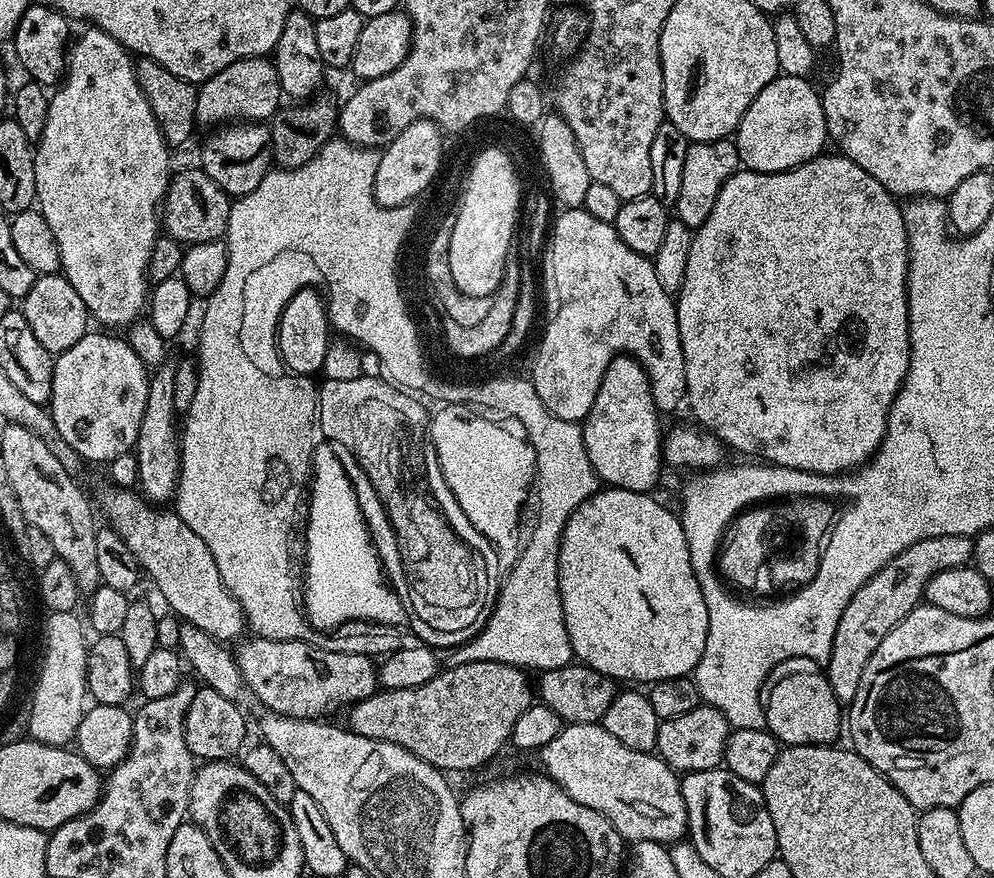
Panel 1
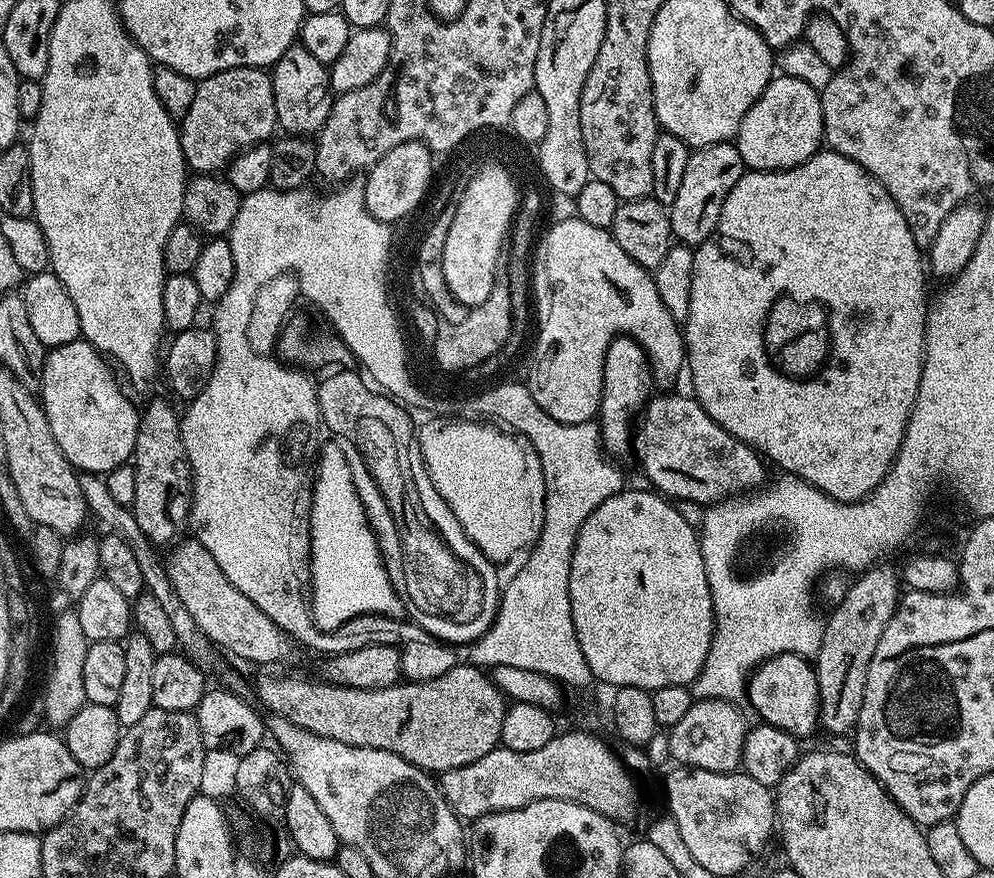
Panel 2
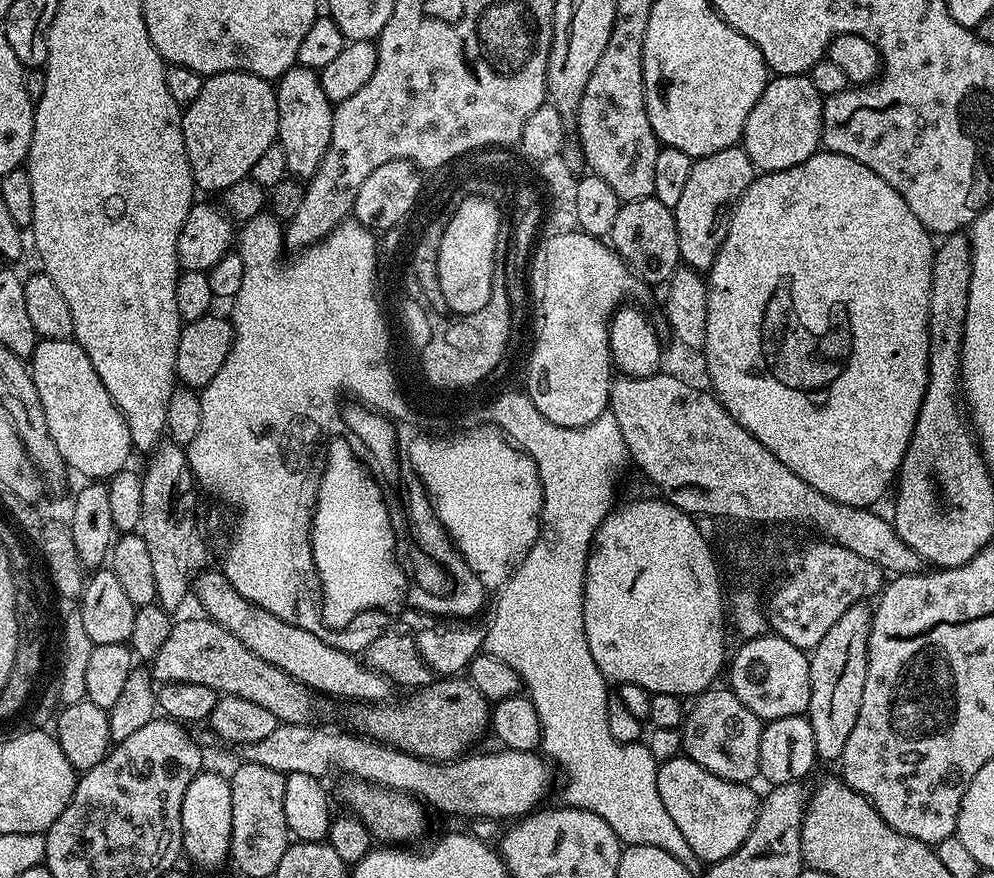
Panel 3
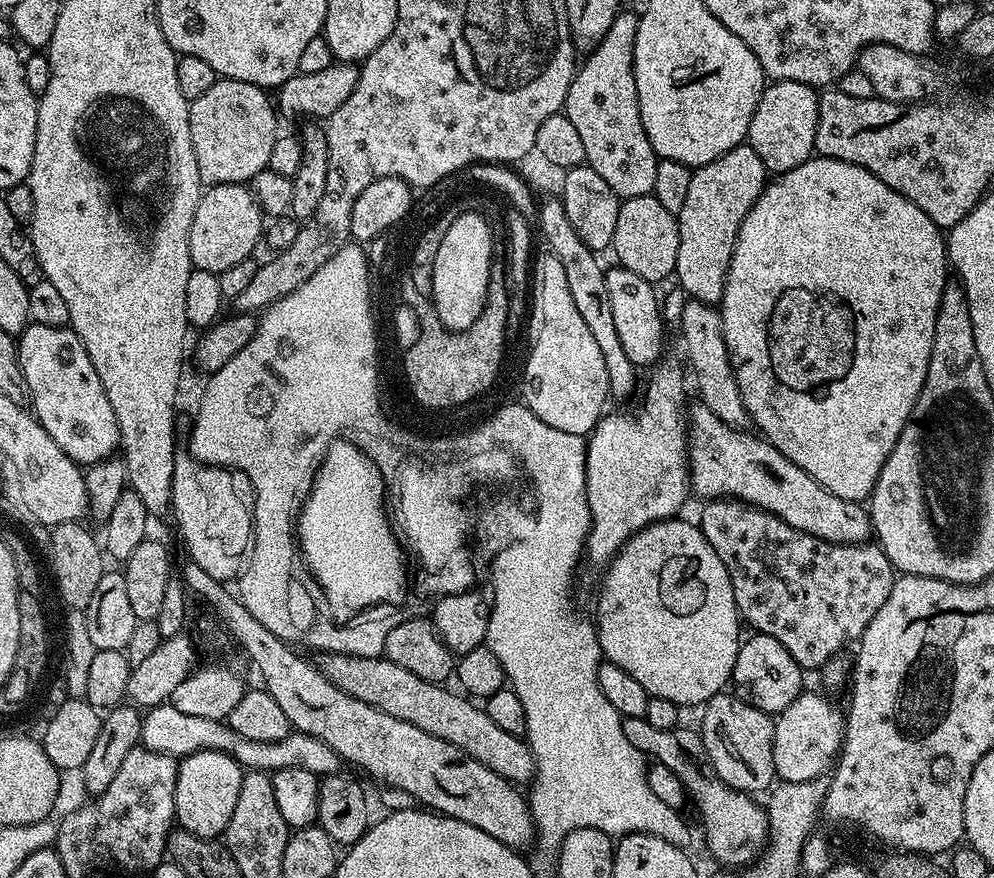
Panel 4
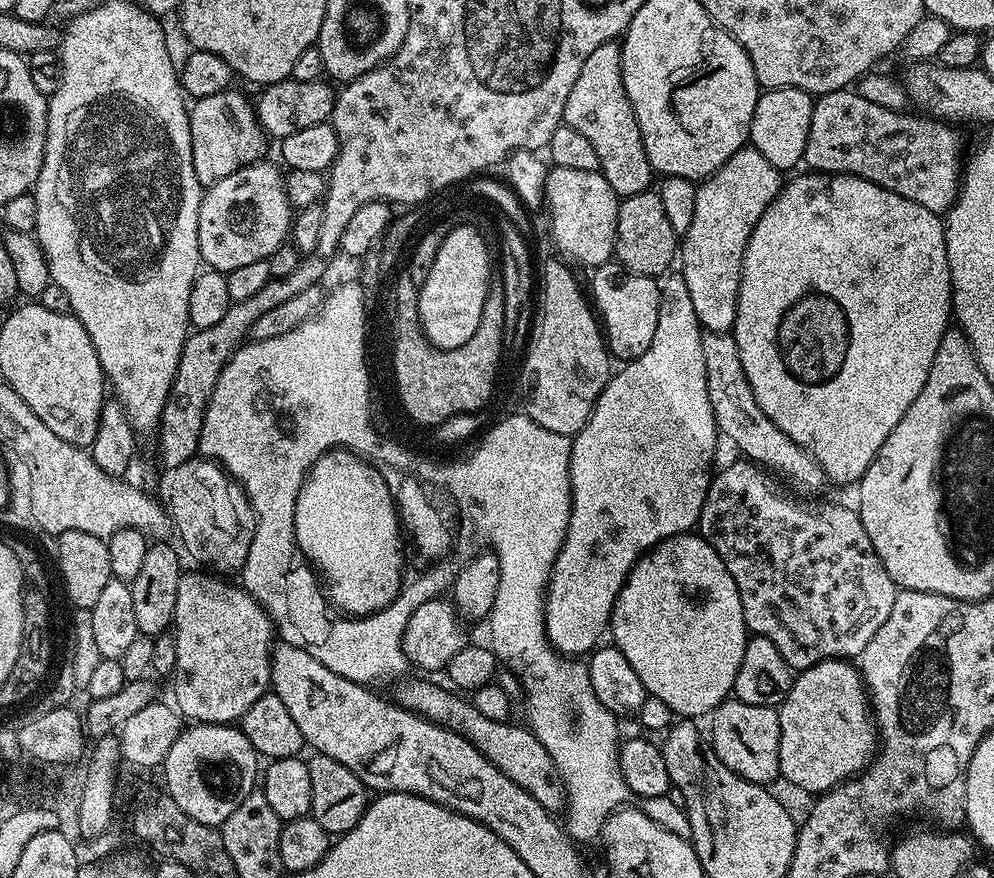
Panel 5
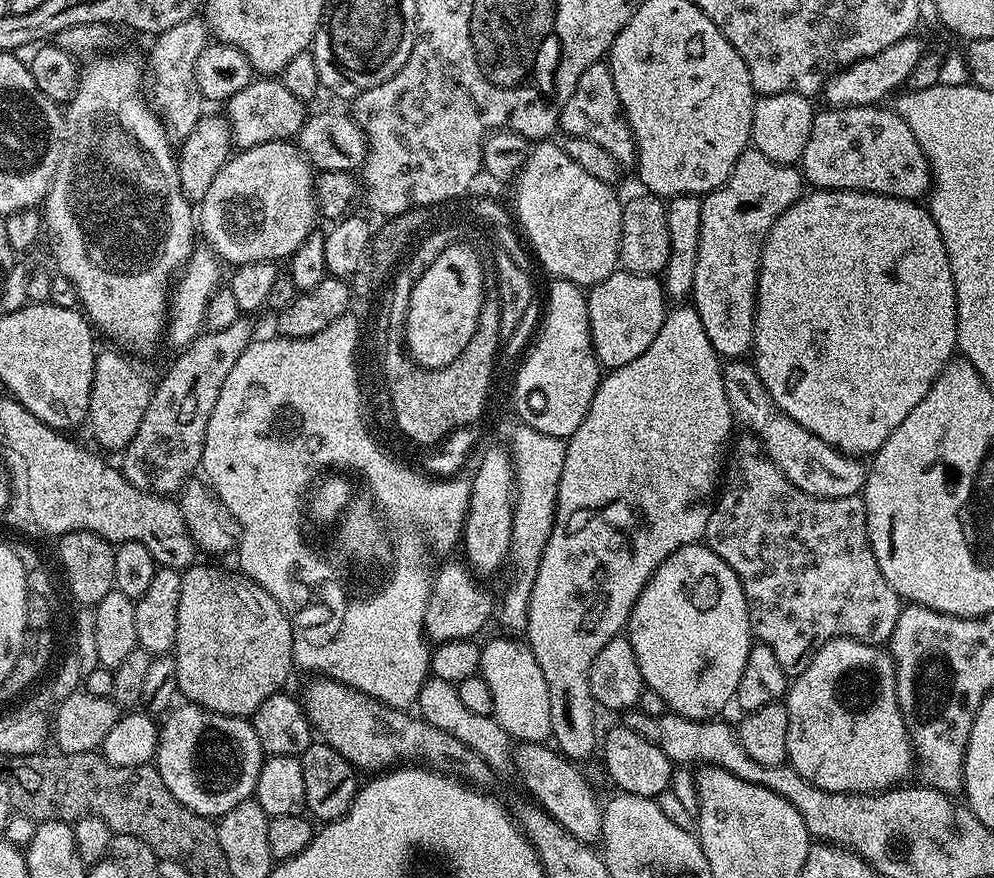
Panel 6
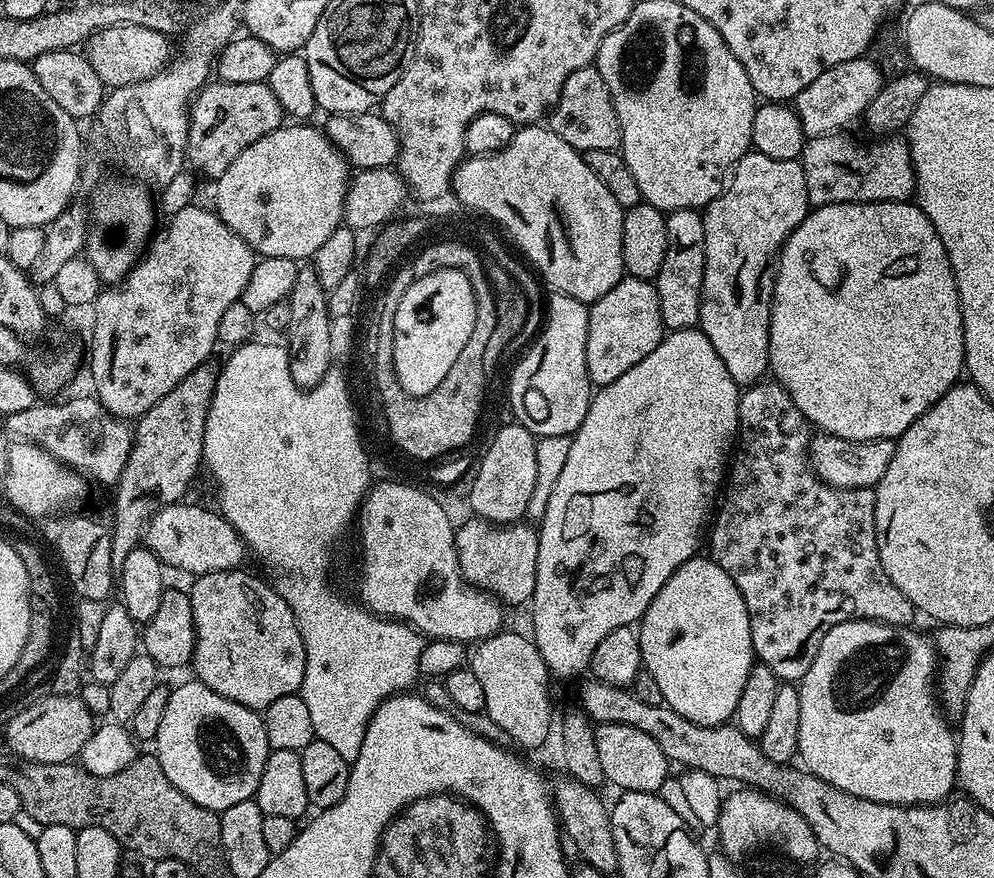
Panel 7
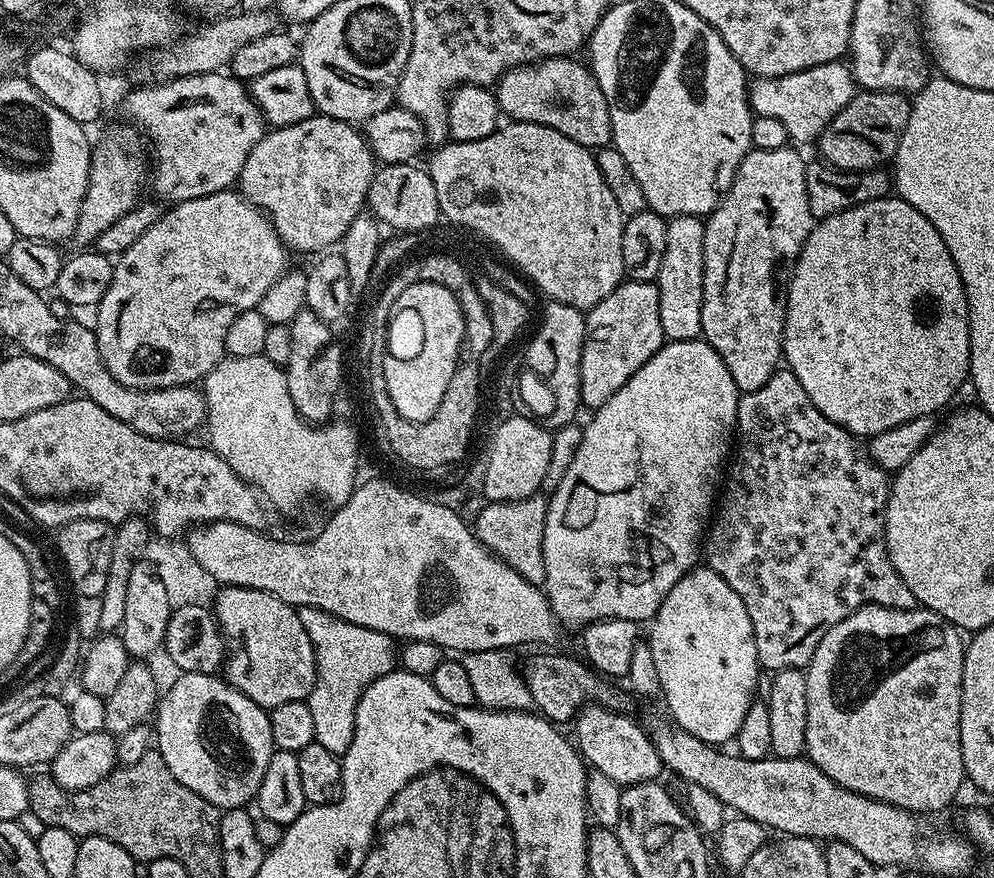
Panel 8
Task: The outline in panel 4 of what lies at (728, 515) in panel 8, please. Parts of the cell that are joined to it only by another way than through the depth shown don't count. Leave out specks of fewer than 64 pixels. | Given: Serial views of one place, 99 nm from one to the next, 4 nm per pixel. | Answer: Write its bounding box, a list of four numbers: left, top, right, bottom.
[698,498,894,670]

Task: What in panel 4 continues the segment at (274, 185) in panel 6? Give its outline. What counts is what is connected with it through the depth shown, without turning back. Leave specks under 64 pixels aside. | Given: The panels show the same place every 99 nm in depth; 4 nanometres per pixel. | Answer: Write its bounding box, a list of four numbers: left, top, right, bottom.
[190,184,266,272]

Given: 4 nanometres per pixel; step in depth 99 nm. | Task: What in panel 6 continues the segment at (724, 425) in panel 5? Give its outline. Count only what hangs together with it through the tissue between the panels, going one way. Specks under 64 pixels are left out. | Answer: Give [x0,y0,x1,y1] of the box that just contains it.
[723,359,868,498]

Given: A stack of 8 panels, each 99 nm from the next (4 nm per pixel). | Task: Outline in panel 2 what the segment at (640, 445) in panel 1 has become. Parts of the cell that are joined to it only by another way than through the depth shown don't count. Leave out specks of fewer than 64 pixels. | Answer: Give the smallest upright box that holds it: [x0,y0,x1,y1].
[600,336,653,456]

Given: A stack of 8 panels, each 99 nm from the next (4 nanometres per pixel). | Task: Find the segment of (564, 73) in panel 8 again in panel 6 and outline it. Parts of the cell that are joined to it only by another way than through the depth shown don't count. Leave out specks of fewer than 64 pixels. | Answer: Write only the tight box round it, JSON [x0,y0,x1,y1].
[559,62,636,166]

